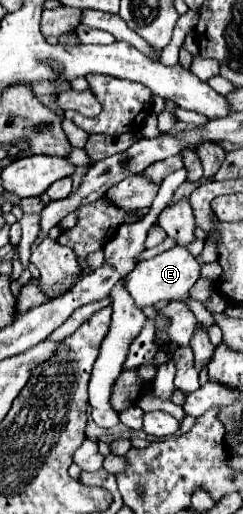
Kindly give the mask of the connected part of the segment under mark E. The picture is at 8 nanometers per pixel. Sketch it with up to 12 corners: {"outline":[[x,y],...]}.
{"outline":[[186,247],[140,261],[126,275],[138,309],[190,301],[200,265]]}

